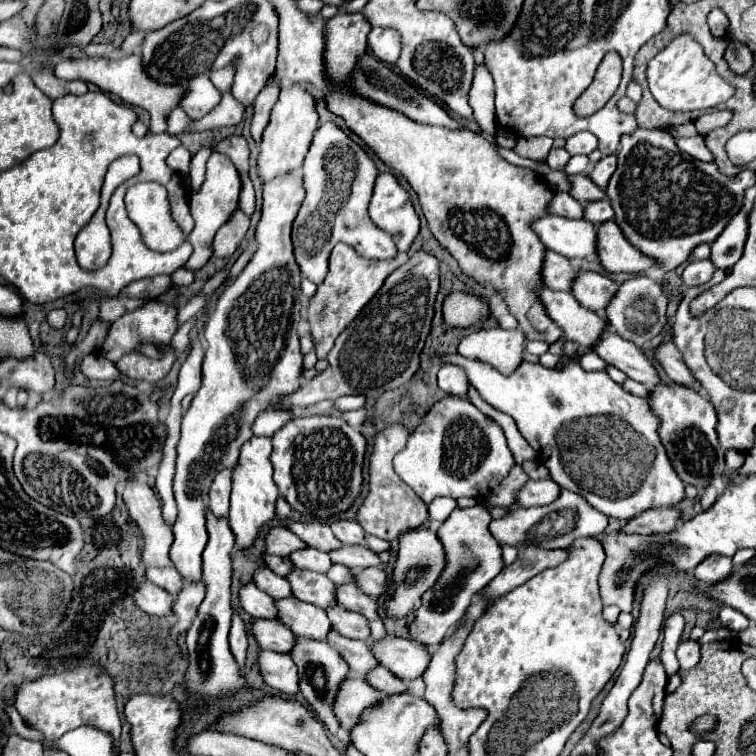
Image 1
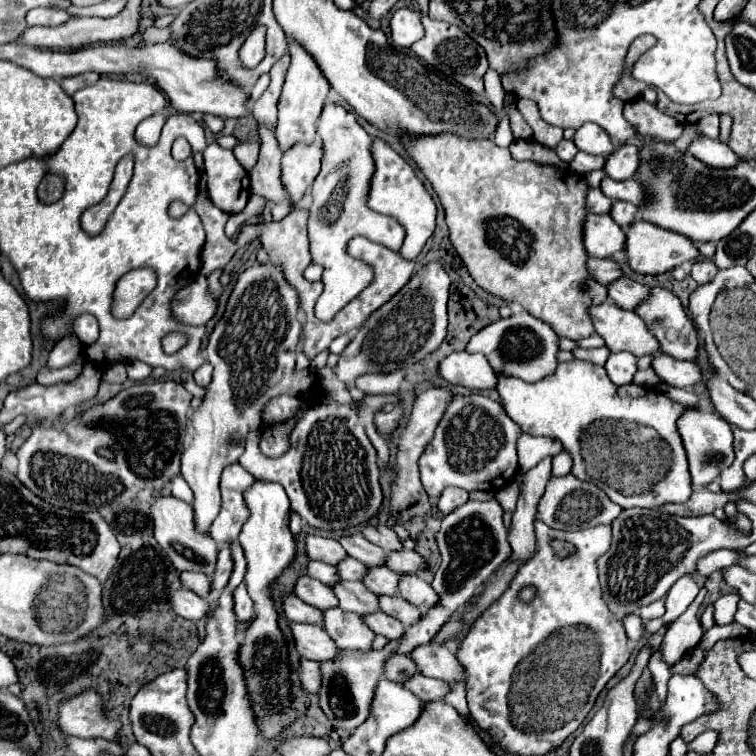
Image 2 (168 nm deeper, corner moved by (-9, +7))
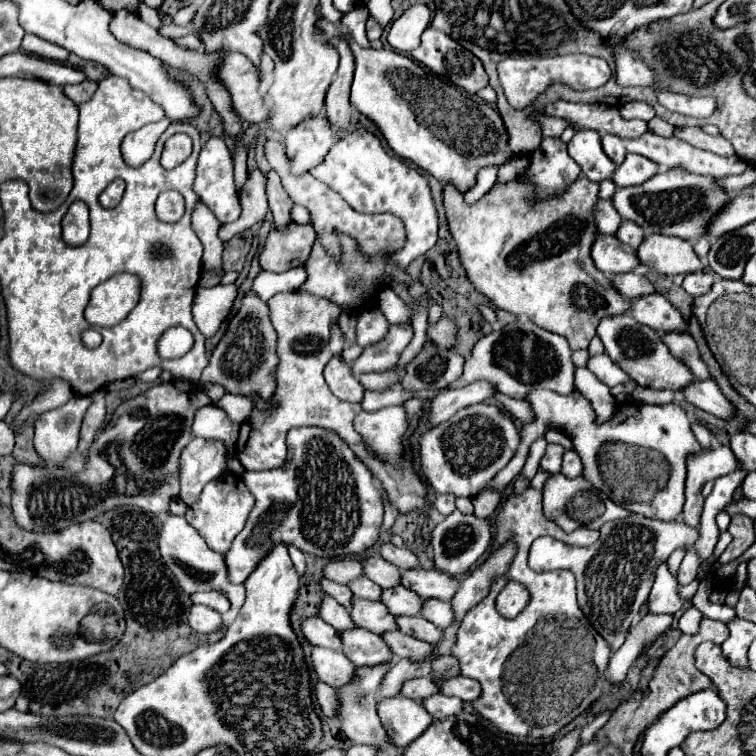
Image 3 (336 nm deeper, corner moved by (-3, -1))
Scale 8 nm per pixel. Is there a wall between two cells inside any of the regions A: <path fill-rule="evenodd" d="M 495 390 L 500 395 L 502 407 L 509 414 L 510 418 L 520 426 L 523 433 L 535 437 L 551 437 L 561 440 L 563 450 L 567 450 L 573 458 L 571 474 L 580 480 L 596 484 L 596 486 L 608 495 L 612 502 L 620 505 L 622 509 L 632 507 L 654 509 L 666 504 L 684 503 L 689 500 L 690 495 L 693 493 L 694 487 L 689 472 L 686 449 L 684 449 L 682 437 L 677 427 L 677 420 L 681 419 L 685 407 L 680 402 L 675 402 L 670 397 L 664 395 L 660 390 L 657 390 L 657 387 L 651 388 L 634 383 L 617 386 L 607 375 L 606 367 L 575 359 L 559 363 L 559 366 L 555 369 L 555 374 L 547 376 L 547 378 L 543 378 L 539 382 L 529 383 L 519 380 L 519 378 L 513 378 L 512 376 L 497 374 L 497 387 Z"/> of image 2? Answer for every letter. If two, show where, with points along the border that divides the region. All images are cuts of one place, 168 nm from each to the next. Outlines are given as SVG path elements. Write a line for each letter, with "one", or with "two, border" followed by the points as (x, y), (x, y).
A: one

